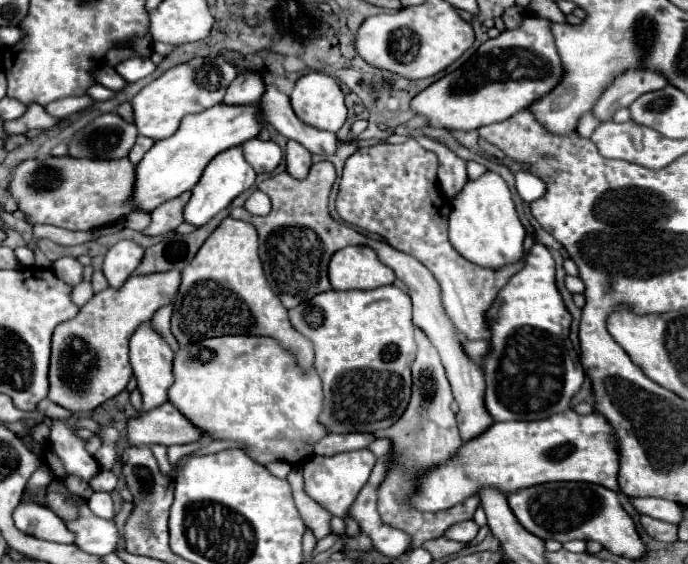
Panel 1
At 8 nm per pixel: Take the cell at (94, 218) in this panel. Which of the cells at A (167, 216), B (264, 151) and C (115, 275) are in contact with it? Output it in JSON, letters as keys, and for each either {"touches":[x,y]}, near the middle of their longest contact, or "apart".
{"A":"apart","B":"apart","C":"apart"}

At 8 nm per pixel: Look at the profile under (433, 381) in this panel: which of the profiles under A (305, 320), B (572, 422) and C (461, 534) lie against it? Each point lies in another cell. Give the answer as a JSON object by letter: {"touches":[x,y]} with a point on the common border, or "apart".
{"A":{"touches":[411,384]},"B":{"touches":[424,474]},"C":{"touches":[455,523]}}

